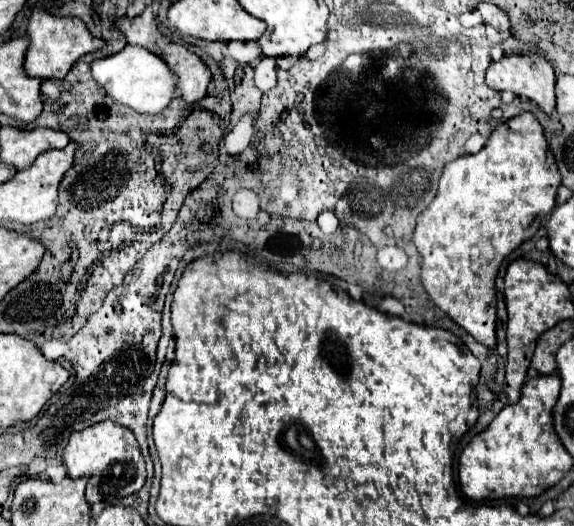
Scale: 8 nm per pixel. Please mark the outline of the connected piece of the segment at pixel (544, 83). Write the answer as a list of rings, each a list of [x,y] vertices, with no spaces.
[[[532,52],[528,56],[522,56],[522,54],[510,54],[510,56],[504,56],[500,62],[492,62],[488,72],[486,72],[486,84],[492,88],[492,90],[498,90],[498,92],[504,92],[504,90],[510,90],[514,92],[516,96],[524,96],[532,102],[538,104],[538,108],[542,112],[546,112],[548,116],[554,114],[556,110],[556,96],[554,96],[554,84],[556,84],[556,76],[554,76],[554,68],[550,62],[544,60],[542,54],[538,52]]]

